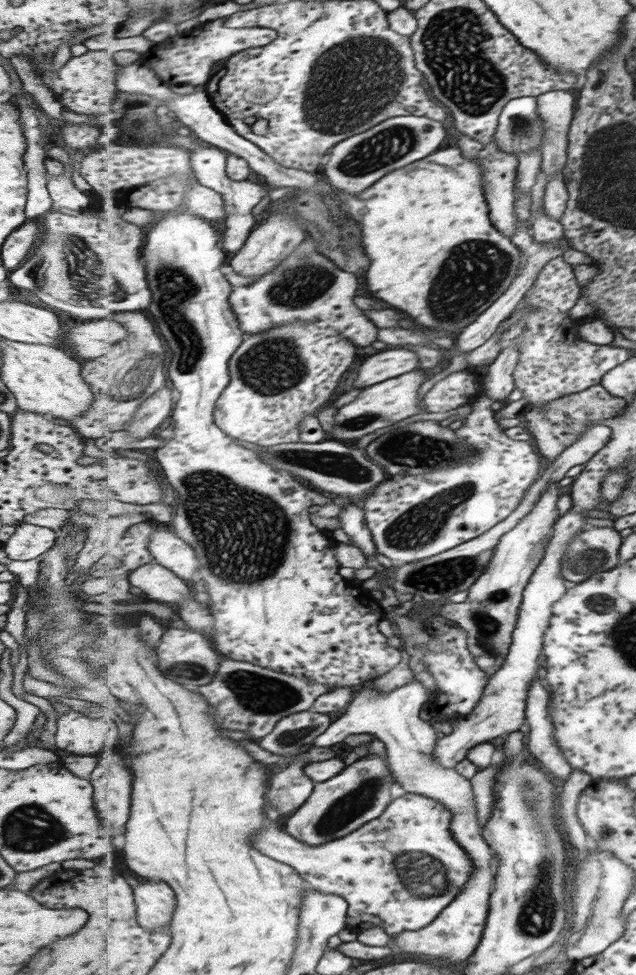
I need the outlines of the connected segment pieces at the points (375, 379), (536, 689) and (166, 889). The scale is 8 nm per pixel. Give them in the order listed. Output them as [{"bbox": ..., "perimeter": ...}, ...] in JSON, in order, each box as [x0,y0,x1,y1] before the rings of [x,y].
[{"bbox":[353,347,421,389],"perimeter":[[[401,347],[379,351],[364,362],[353,388],[361,386],[362,389],[365,389],[421,368],[419,353]]]},{"bbox":[526,677,573,780],"perimeter":[[[536,677],[530,688],[530,700],[527,700],[526,722],[530,731],[526,736],[526,745],[544,769],[559,780],[567,780],[573,768],[569,760],[563,756],[563,749],[559,748],[556,730],[551,730],[553,718],[549,714],[549,700],[552,700],[552,696],[548,686],[541,684]]]},{"bbox":[134,879,178,930],"perimeter":[[[136,879],[134,895],[138,904],[139,924],[147,930],[156,930],[161,926],[168,928],[178,906],[174,888],[162,880]]]}]

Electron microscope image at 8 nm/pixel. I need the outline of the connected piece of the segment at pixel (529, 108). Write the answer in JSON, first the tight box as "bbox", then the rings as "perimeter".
{"bbox":[494,96,546,156],"perimeter":[[[533,96],[507,103],[494,136],[503,152],[519,156],[521,153],[542,151],[546,126],[539,116],[538,107],[538,101]]]}

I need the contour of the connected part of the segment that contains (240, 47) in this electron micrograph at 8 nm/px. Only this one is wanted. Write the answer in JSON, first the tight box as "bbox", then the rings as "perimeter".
{"bbox":[143,17,278,87],"perimeter":[[[222,17],[199,26],[199,28],[207,28],[207,30],[199,30],[199,36],[179,38],[179,34],[176,34],[167,39],[167,42],[163,41],[163,44],[149,50],[143,58],[157,72],[157,76],[165,85],[171,87],[191,84],[192,87],[199,87],[199,84],[205,86],[209,82],[211,74],[213,74],[212,68],[217,62],[229,59],[248,48],[267,46],[278,37],[278,32],[274,28],[229,28],[225,21],[226,18]]]}

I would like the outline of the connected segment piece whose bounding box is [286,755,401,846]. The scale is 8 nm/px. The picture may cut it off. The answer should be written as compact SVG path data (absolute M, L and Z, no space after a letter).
M365 755L347 765L338 776L317 783L307 802L287 819L286 831L291 833L291 836L315 846L343 838L355 832L361 825L379 818L385 812L385 809L396 800L399 792L401 792L400 784L391 770L388 756Z

